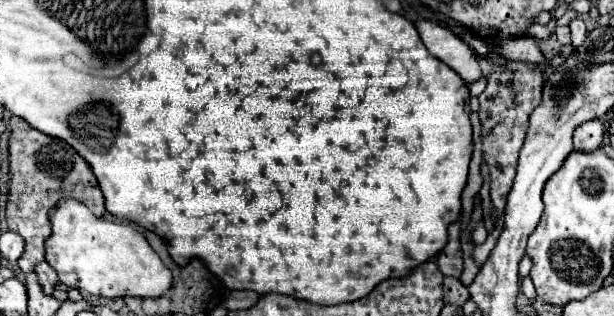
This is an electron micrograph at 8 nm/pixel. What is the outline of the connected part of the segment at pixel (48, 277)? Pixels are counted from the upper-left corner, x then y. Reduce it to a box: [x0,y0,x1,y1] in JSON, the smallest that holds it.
[36,262,58,294]

